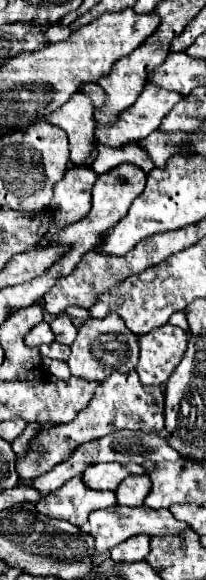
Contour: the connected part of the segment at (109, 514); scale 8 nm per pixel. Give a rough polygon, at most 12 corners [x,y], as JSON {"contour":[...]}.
{"contour":[[113,505],[89,515],[95,555],[145,533],[181,533],[169,509]]}

